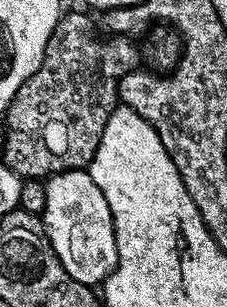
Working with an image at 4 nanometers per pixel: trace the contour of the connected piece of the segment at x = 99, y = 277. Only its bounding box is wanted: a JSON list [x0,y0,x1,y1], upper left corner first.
[40,169,118,285]

